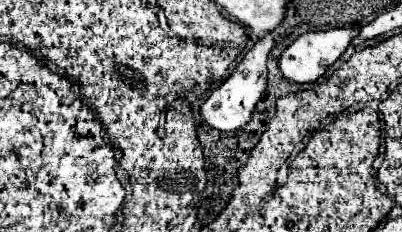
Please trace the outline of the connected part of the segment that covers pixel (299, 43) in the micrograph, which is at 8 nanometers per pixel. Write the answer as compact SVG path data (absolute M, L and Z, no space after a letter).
M330 28L326 32L308 32L302 34L300 38L296 38L284 52L280 58L280 70L282 74L298 84L306 84L306 82L316 82L320 76L324 75L328 66L332 66L350 46L352 38L356 38L358 32L352 28Z

